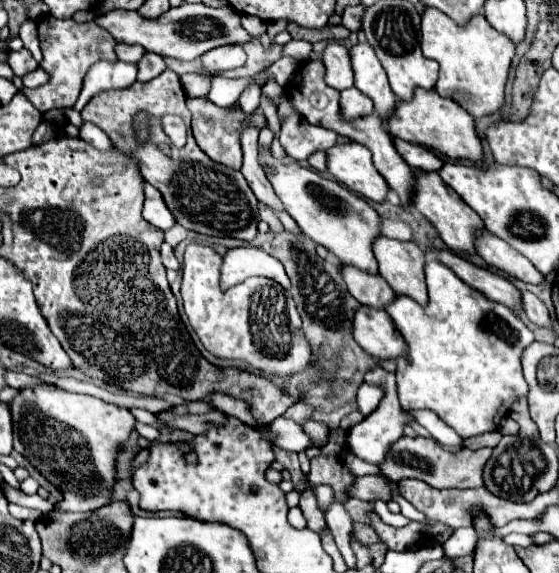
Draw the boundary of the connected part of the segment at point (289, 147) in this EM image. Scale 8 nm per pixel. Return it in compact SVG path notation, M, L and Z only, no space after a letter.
M285 91L279 97L277 115L281 123L280 144L283 145L285 153L295 161L306 161L316 151L327 151L329 147L339 143L341 145L353 143L349 141L349 137L341 137L331 129L315 127L309 121L301 119L299 113L293 109L293 103L289 101Z

